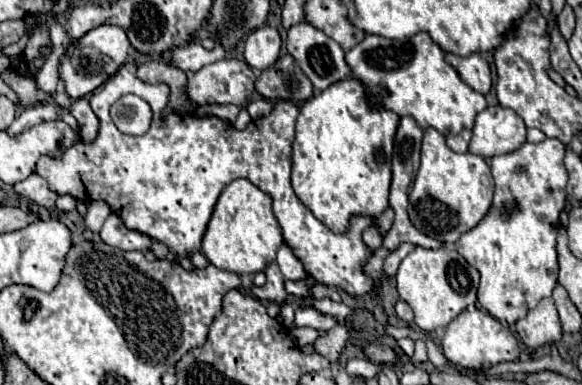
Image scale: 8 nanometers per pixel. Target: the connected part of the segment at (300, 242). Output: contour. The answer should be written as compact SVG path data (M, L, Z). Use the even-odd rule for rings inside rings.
M125 63L103 85L103 89L99 87L91 95L89 101L91 101L93 113L99 117L99 123L101 123L97 137L89 143L77 141L61 157L43 155L37 161L35 173L41 175L47 181L49 189L55 191L57 195L73 195L75 199L81 201L81 193L85 193L85 199L89 199L89 201L105 201L111 207L111 211L123 219L127 229L145 233L151 239L167 245L171 253L189 259L193 253L201 251L201 239L207 231L207 223L213 215L217 197L223 191L223 187L239 177L245 177L253 185L257 185L259 189L263 189L265 193L269 193L273 197L273 213L283 229L283 241L293 251L293 255L303 263L303 269L307 275L311 275L321 285L339 287L341 291L345 291L349 295L365 295L373 289L375 281L363 273L363 265L371 259L373 253L363 245L361 229L375 225L375 217L359 217L349 227L347 233L333 233L319 219L313 217L313 213L299 201L299 197L295 195L295 191L291 187L291 179L289 179L291 177L291 143L295 137L295 119L299 115L299 107L295 103L277 101L271 115L253 119L245 129L235 129L229 121L223 121L213 115L199 117L195 113L181 115L175 111L169 113L167 121L161 121L159 113L169 105L169 87L165 83L151 85L151 83L139 81L135 77L133 63ZM127 93L143 97L153 111L151 127L145 135L139 135L139 137L125 135L113 125L113 121L109 117L109 107L121 95L127 95Z

